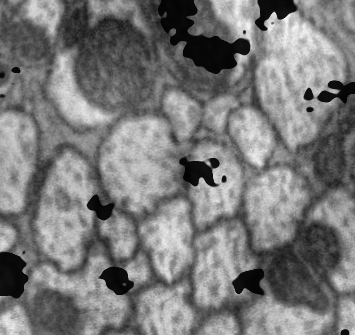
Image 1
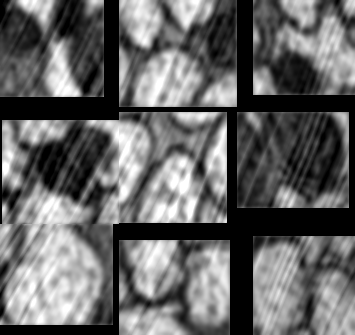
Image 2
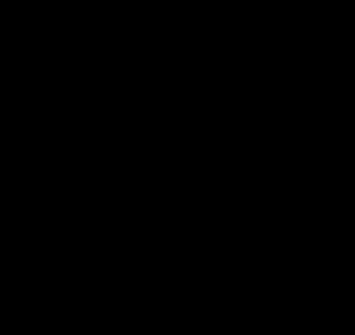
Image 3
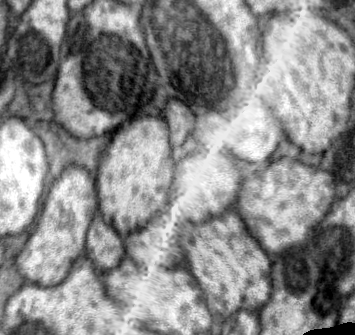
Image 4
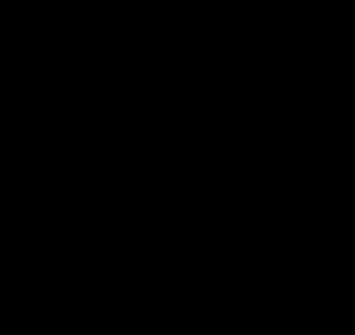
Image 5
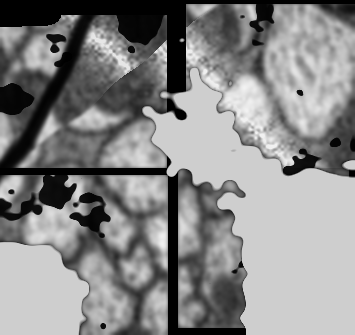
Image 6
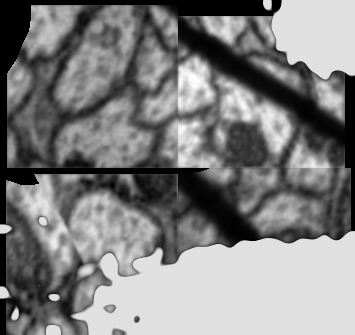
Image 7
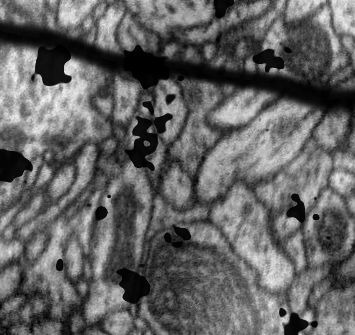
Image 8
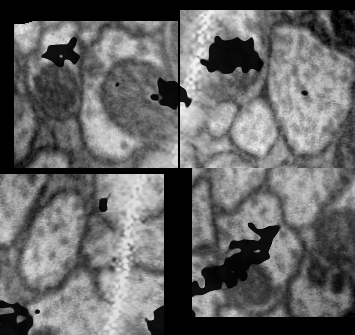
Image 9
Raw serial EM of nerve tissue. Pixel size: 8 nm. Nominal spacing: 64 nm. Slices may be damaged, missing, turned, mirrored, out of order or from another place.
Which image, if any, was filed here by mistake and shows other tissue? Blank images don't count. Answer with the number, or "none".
8

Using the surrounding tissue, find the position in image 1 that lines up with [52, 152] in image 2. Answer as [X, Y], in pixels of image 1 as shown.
[284, 257]

